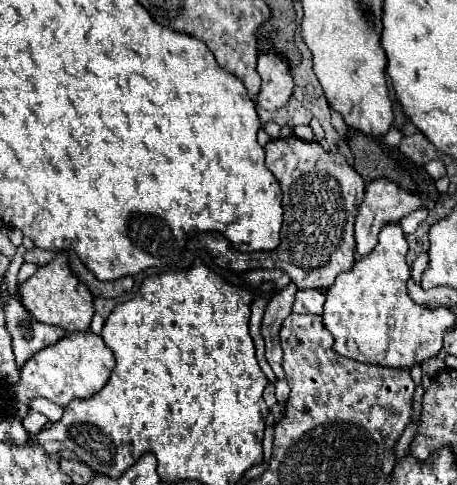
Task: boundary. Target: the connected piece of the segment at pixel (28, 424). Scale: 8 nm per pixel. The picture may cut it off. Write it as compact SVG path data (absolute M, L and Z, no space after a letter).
M30 411L28 417L22 421L22 425L26 427L26 431L32 433L32 435L36 435L38 431L42 431L46 423L48 423L48 417L42 415L42 413L36 413L36 411Z

